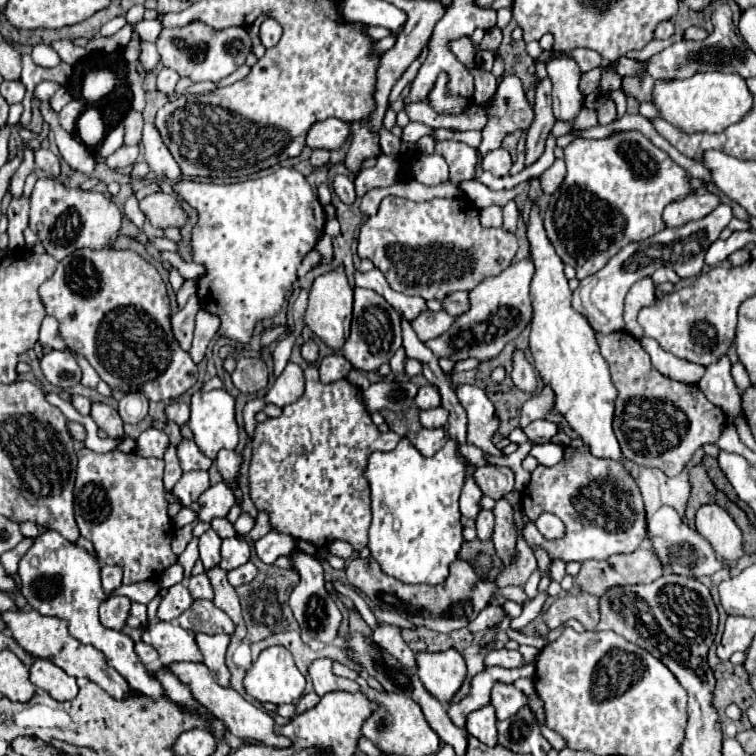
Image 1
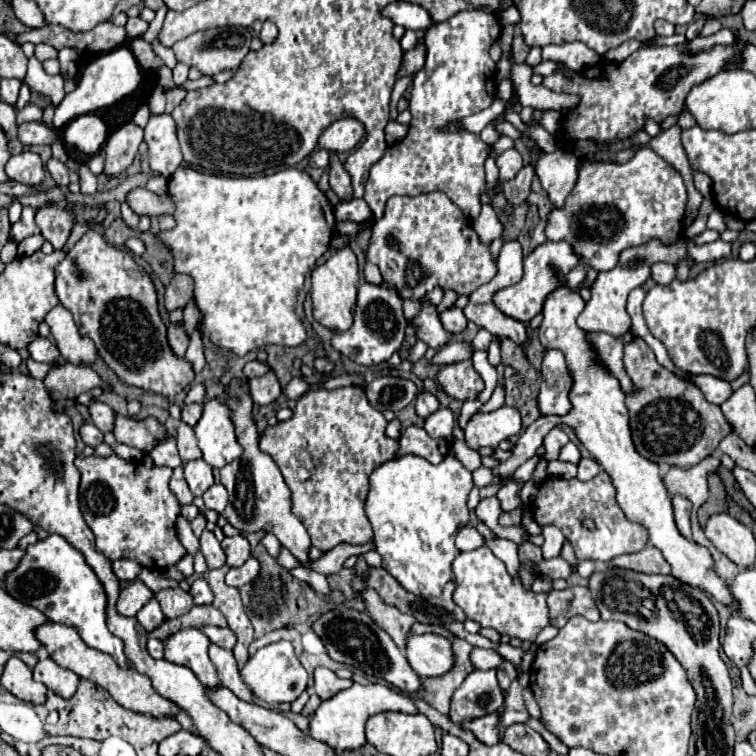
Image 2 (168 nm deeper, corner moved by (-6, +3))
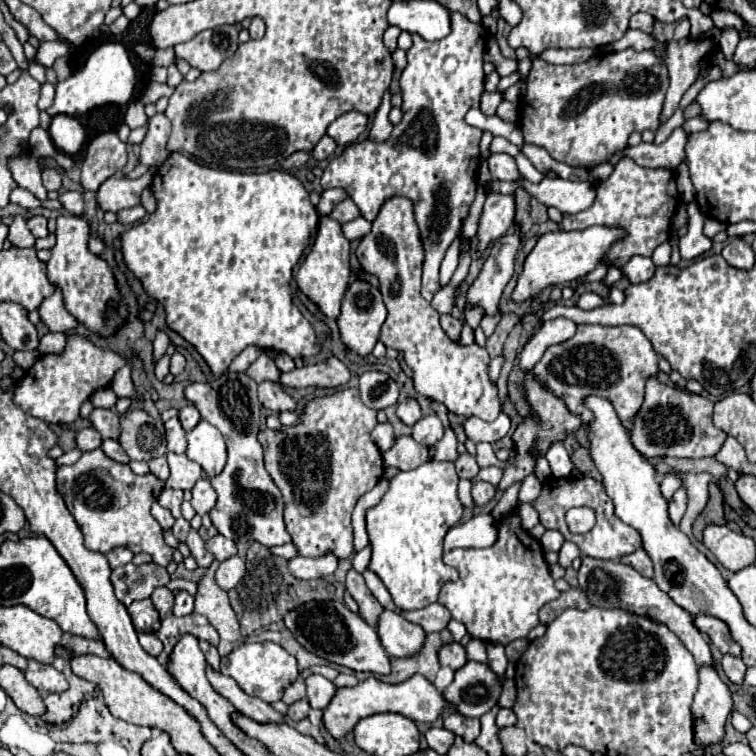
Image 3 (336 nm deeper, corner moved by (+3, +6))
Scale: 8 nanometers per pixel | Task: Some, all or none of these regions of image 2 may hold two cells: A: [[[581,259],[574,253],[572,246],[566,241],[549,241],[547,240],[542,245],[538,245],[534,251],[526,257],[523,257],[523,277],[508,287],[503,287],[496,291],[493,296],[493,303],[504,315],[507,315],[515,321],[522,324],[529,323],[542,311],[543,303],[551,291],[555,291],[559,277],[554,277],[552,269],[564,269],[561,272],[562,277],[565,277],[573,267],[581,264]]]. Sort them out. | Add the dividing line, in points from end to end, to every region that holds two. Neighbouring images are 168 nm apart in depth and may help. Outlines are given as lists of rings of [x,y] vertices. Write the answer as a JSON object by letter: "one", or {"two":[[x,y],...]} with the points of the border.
{"A":"one"}

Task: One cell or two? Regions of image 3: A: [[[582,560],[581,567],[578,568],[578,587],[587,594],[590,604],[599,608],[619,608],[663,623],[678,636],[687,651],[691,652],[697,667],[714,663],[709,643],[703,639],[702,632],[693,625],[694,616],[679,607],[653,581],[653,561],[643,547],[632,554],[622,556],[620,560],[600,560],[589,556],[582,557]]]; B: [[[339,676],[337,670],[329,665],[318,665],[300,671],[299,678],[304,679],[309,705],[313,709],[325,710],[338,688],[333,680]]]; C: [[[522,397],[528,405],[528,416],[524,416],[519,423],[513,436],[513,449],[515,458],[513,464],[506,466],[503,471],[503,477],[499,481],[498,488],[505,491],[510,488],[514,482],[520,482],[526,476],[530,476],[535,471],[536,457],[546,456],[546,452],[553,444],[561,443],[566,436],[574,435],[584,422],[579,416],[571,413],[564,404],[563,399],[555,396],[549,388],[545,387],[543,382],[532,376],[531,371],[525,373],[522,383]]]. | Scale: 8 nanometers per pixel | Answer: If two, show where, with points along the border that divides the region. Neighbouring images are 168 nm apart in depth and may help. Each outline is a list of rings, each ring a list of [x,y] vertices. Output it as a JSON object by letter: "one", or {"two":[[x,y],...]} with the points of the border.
{"A":{"two":[[619,560],[636,569],[644,577],[652,579]]},"B":{"two":[[304,679],[315,672],[332,682]]},"C":"one"}

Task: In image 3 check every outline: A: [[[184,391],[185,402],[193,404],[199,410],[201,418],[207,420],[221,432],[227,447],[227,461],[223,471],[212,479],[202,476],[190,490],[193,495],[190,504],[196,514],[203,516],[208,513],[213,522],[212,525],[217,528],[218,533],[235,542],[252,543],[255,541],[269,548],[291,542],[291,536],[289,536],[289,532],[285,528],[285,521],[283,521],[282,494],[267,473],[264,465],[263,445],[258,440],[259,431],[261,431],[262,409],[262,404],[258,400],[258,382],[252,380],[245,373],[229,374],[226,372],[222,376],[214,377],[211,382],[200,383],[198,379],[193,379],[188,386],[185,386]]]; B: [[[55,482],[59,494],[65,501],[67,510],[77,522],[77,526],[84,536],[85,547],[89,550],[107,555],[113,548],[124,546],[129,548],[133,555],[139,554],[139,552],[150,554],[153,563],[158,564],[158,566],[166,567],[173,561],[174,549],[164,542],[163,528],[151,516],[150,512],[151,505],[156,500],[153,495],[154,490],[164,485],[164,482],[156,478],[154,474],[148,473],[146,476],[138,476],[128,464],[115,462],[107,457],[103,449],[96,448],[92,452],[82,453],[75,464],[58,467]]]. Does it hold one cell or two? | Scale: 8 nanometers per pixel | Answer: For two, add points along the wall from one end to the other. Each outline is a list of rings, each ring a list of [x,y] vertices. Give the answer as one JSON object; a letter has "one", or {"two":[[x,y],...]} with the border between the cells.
{"A":{"two":[[210,479],[210,485],[216,493],[216,501],[208,513]]},"B":"one"}

